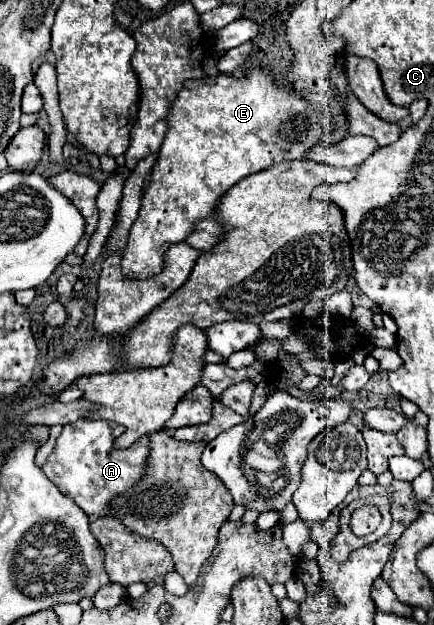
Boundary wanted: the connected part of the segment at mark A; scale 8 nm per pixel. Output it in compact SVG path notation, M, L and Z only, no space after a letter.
M78 420L66 424L56 440L52 454L42 466L44 474L68 496L72 498L88 516L116 516L112 502L134 488L138 480L148 474L150 456L150 436L138 438L130 448L114 448L114 440L124 432L120 424L108 420Z

